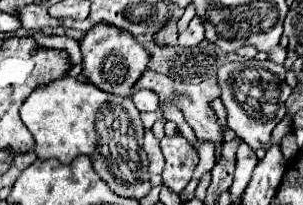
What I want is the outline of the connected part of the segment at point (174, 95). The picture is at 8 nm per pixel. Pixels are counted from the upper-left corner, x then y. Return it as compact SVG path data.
M146 70L144 76L136 82L136 90L138 88L148 88L148 90L156 92L158 96L172 100L172 104L176 104L176 108L182 110L182 114L184 114L186 122L192 126L196 138L214 144L214 148L216 148L216 162L220 162L220 150L222 150L222 144L224 144L224 126L218 122L216 114L210 108L210 100L214 100L214 98L220 96L220 86L218 86L216 76L204 80L200 84L196 84L196 86L192 86L192 84L182 84L182 82L170 80L168 76L162 76L162 74L156 74L156 72Z

